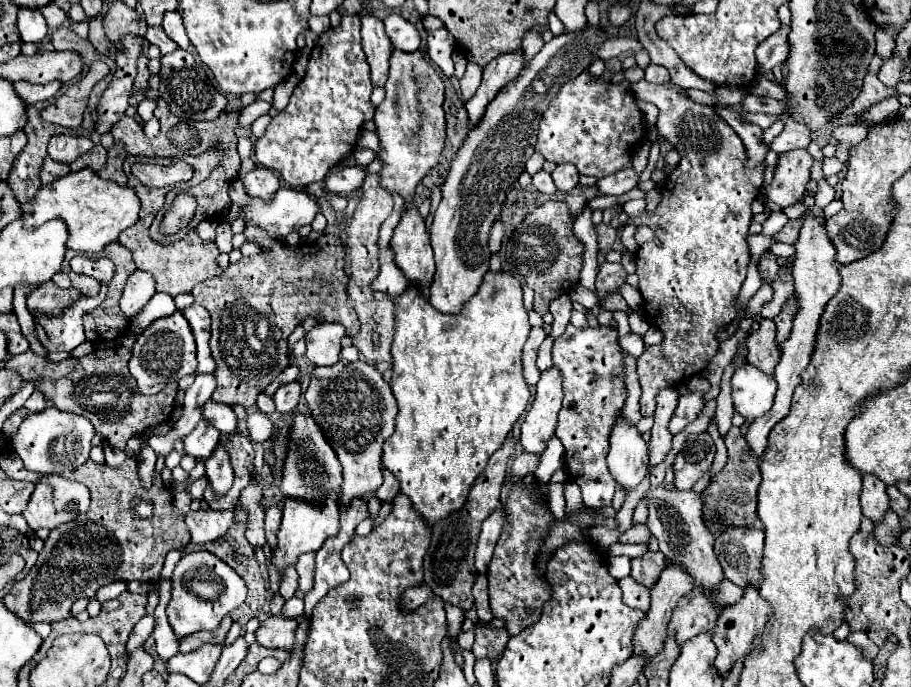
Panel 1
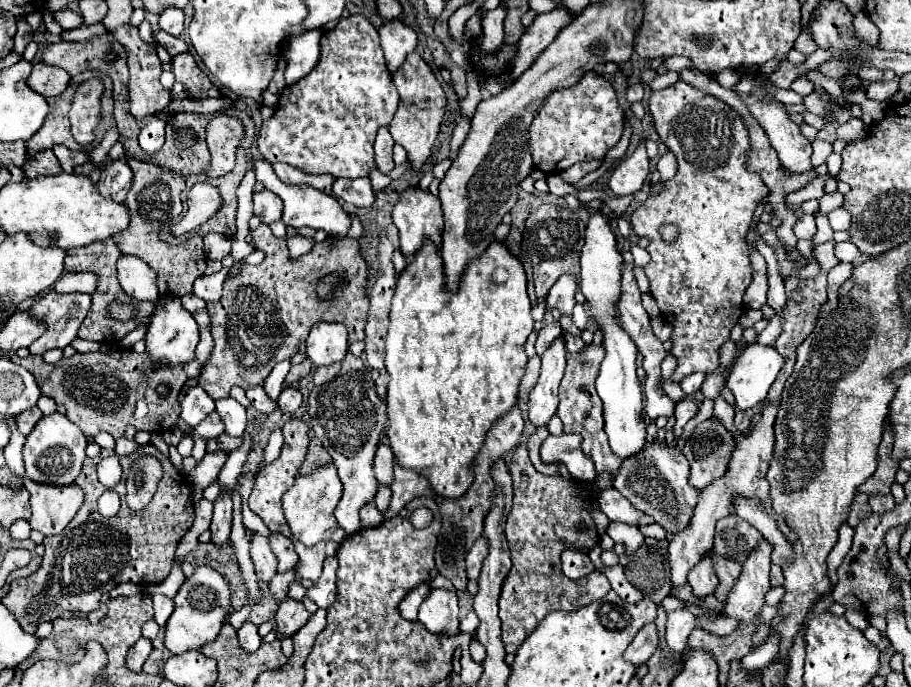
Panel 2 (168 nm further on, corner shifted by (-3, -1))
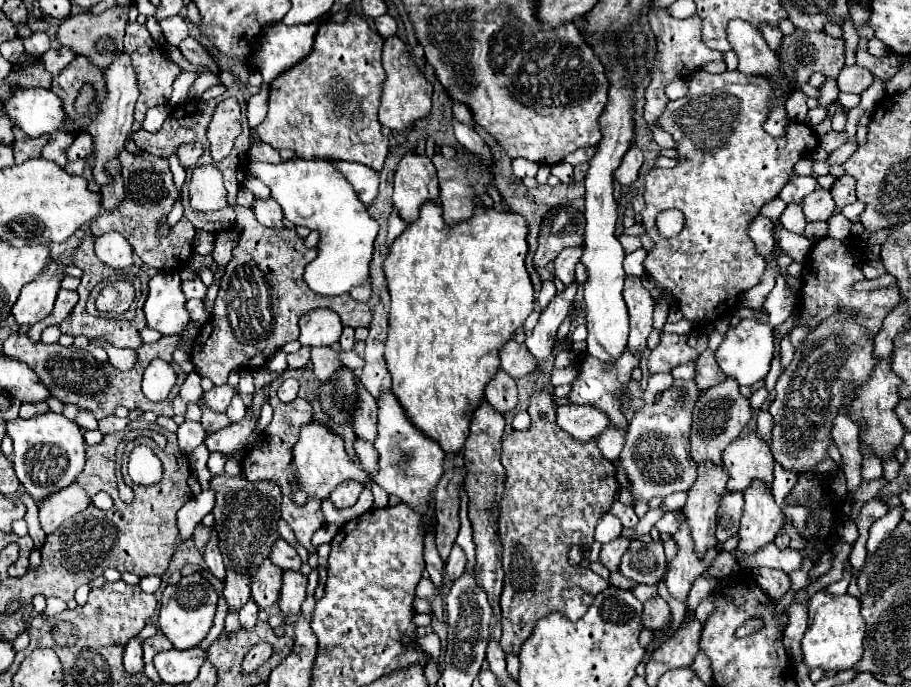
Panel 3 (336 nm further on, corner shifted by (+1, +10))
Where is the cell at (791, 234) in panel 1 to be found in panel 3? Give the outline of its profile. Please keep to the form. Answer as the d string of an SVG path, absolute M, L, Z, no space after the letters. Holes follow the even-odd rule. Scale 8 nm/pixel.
M816 188L812 194L808 194L804 198L804 216L808 222L814 220L828 220L834 212L836 204L830 196L830 190L824 188Z

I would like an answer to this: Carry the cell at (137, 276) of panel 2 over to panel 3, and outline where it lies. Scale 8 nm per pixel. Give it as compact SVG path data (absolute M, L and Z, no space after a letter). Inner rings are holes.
M106 232L102 236L94 236L94 252L106 266L116 270L124 270L134 264L132 246L118 232Z

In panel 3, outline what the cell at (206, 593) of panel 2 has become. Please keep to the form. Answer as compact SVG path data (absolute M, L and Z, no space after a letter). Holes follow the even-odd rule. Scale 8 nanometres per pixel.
M200 574L184 576L178 584L170 584L162 592L160 612L158 612L160 630L174 644L174 648L178 648L178 650L194 648L206 638L206 634L212 626L216 604L218 604L218 594L212 588L212 584L206 582L204 576L200 576Z

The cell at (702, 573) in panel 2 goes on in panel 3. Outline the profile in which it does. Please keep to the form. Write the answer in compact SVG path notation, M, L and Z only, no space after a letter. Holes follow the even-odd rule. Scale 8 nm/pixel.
M702 462L698 466L698 478L688 490L684 514L688 518L688 526L692 528L698 558L704 558L706 550L718 544L714 538L716 510L722 496L726 494L726 482L728 474L722 464Z

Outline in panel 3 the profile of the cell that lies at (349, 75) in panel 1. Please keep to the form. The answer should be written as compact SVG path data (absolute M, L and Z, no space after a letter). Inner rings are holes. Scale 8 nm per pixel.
M350 12L348 22L332 24L324 22L318 28L316 42L312 52L300 60L296 66L280 74L270 84L270 100L268 100L268 116L256 128L258 136L278 148L290 148L296 156L302 158L330 158L330 160L346 160L370 166L372 170L380 170L386 154L388 154L388 138L382 134L382 126L378 122L378 100L382 94L382 44L384 40L376 30L370 28L366 18Z

